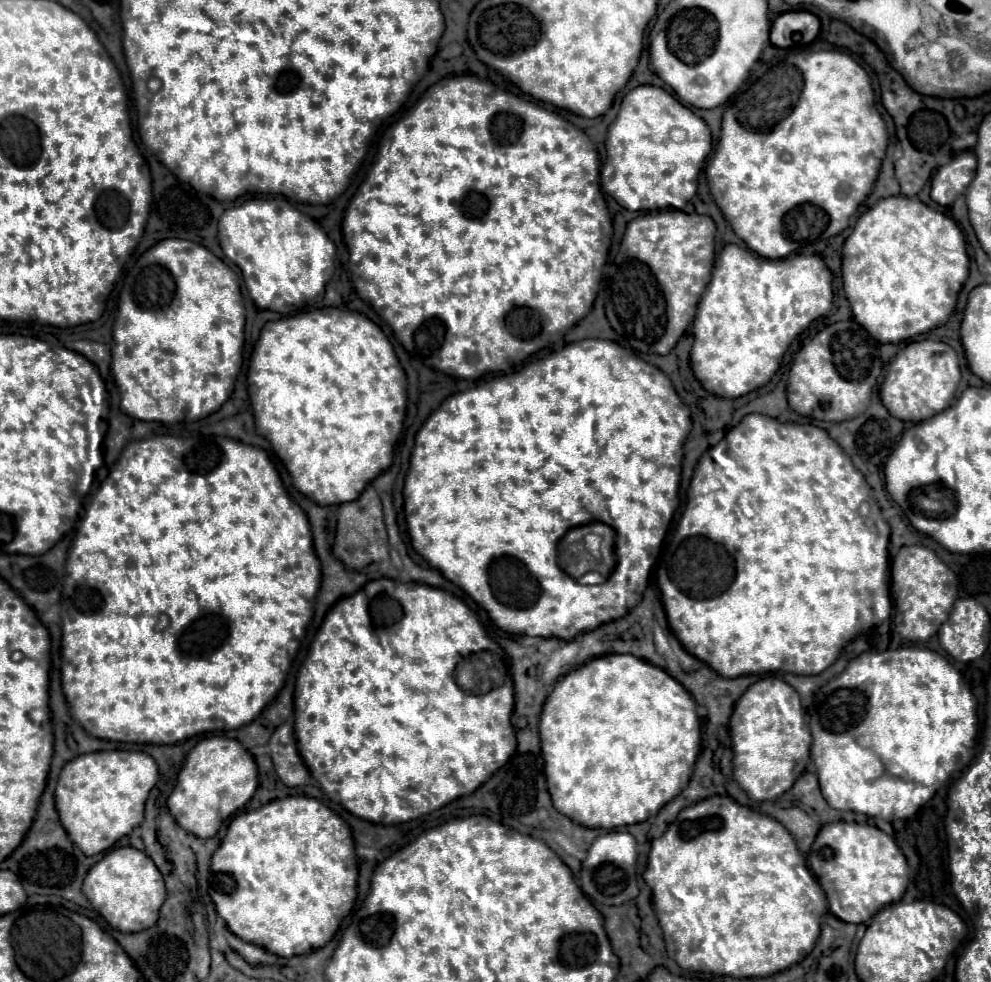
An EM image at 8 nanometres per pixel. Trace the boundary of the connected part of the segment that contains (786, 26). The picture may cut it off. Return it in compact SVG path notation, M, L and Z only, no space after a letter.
M809 11L781 13L771 27L775 47L803 47L819 35L819 19Z

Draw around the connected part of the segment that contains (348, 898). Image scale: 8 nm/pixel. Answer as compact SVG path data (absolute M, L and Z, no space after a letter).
M305 795L275 799L275 801L269 801L267 805L259 807L259 809L255 809L255 811L245 811L245 813L237 815L237 817L231 821L225 839L221 841L219 849L217 849L217 851L213 853L213 857L211 857L209 895L211 895L211 899L213 899L215 907L217 907L217 913L225 919L229 931L235 933L239 939L243 939L243 941L247 941L247 943L253 943L253 945L259 945L259 947L265 947L265 949L267 949L267 945L269 945L269 951L273 951L273 953L279 955L279 957L305 955L305 953L311 953L311 951L323 947L325 943L329 943L329 941L333 939L335 931L339 929L341 921L345 919L345 915L356 905L359 868L363 862L365 861L358 861L357 855L355 855L355 843L353 843L351 829L349 829L327 805L323 805L321 801L317 801L317 799L313 799L313 797L305 797Z

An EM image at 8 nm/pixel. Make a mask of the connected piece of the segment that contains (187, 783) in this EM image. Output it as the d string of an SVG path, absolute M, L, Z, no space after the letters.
M227 737L201 739L179 773L179 781L171 797L167 799L169 811L175 821L197 837L213 837L223 821L241 809L257 789L257 765L251 753L237 741Z

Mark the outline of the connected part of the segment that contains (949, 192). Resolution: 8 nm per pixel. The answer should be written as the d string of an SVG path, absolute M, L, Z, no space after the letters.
M961 153L951 163L937 169L931 181L931 199L939 205L951 205L975 177L975 155Z

